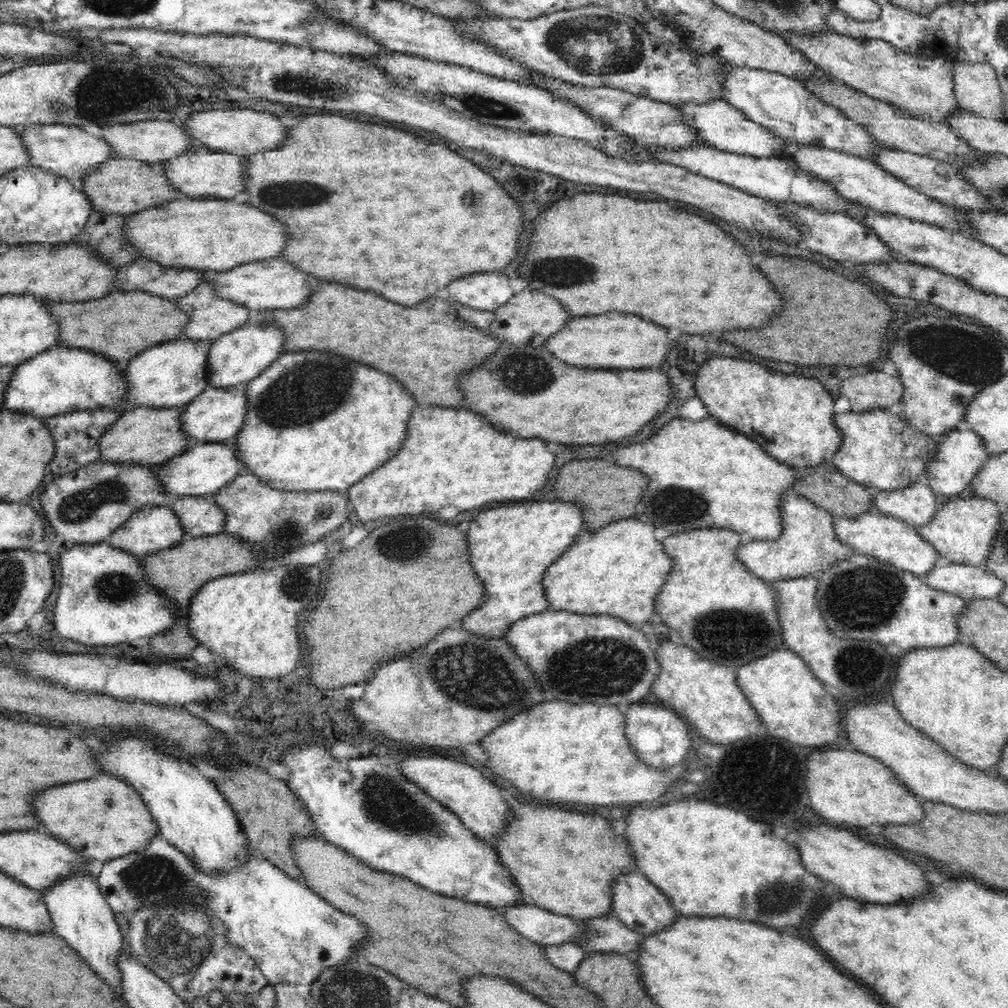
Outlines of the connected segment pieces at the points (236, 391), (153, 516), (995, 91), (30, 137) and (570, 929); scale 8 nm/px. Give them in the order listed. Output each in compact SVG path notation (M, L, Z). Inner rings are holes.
M208 384L190 404L183 407L181 423L183 433L193 442L224 442L235 439L244 426L247 415L247 392L245 385L215 388Z
M149 506L140 509L125 525L120 526L108 538L114 548L132 553L144 561L150 555L179 545L187 538L183 524L170 506Z
M958 61L951 64L954 94L960 109L989 119L1006 117L1004 93L992 65Z
M39 124L23 132L23 143L30 162L54 174L67 178L74 185L96 172L102 163L115 158L112 147L105 138L91 135L82 128L65 124Z
M514 902L508 906L500 906L498 910L508 921L508 925L512 925L518 933L535 943L570 943L570 940L578 938L578 934L582 932L582 927L571 917L551 913L536 905Z

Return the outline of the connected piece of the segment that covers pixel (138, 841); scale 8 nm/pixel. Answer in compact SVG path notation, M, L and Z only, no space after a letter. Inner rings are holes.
M97 776L84 781L52 786L34 796L34 814L42 832L72 847L85 860L108 862L144 849L148 840L159 834L156 821L146 804L128 783L112 776Z

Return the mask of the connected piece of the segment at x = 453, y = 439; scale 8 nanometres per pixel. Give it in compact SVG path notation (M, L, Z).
M416 408L408 422L408 438L398 456L394 456L382 468L376 468L370 476L348 488L351 510L362 520L380 520L396 514L422 514L436 512L444 506L456 506L462 512L480 508L488 502L500 500L522 500L544 488L548 474L554 466L554 454L548 452L546 444L538 438L514 438L498 432L488 420L478 416L474 410L454 408Z

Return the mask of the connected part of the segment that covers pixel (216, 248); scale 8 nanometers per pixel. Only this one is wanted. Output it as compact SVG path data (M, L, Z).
M178 198L128 216L125 235L142 257L162 266L204 273L232 271L242 264L280 256L288 242L284 224L246 204L244 198Z

